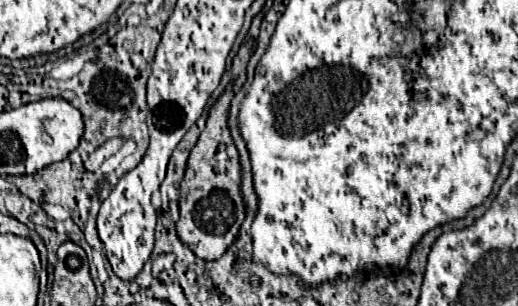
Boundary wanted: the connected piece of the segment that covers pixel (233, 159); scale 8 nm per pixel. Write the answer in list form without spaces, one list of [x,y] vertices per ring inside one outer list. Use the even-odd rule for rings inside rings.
[[[258,27],[250,29],[252,39],[242,43],[240,51],[234,57],[232,65],[232,79],[222,97],[214,103],[210,109],[206,127],[190,151],[188,169],[182,179],[182,197],[180,197],[180,219],[176,223],[178,237],[204,261],[220,259],[222,253],[236,241],[240,233],[240,225],[246,217],[246,201],[240,191],[242,183],[242,167],[240,167],[240,155],[232,141],[230,129],[228,129],[228,111],[232,97],[242,89],[246,83],[246,67],[248,59],[254,53],[256,41],[258,41]]]

